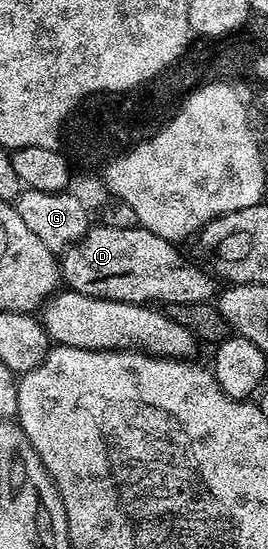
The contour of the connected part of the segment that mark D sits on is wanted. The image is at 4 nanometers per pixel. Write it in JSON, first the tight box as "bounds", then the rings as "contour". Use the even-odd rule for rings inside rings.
{"bounds":[60,224,219,306],"contour":[[[138,224],[135,228],[94,225],[77,243],[60,255],[64,285],[83,296],[134,302],[137,306],[212,303],[219,293],[218,279],[204,266],[188,262],[172,242]]]}

